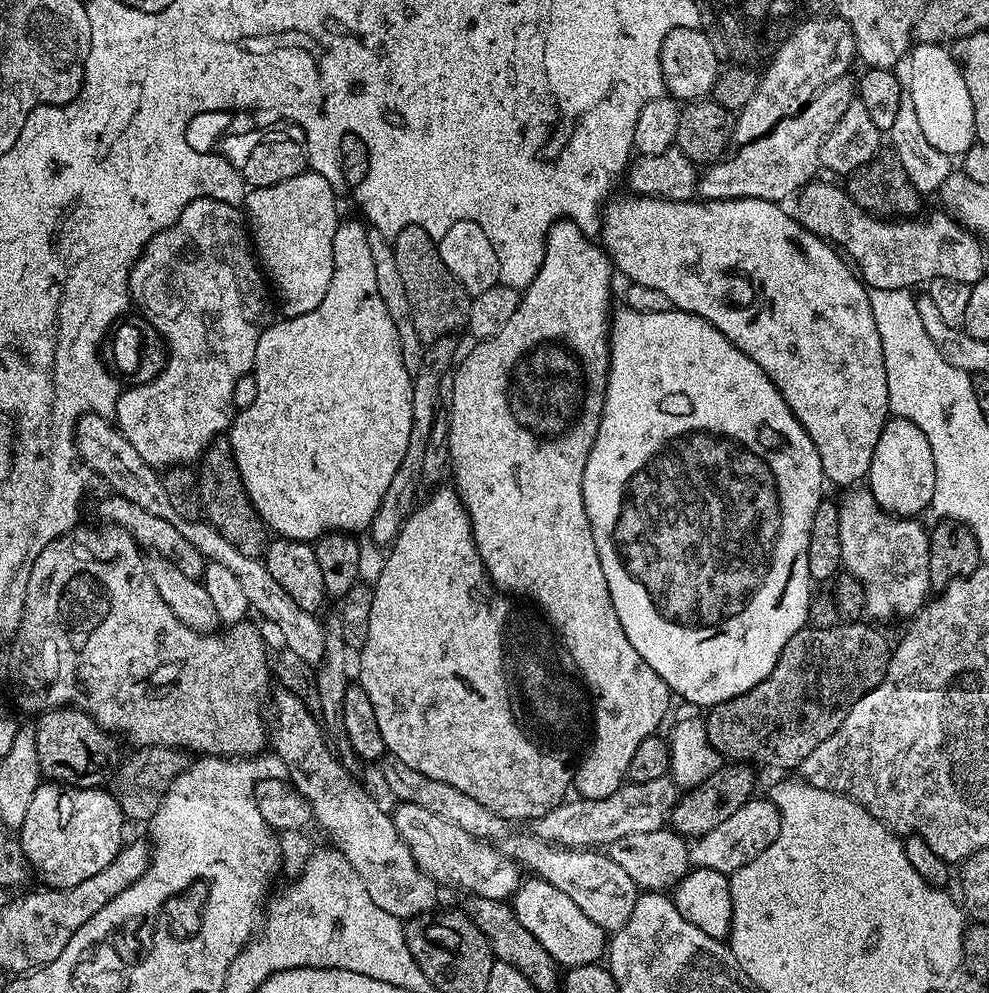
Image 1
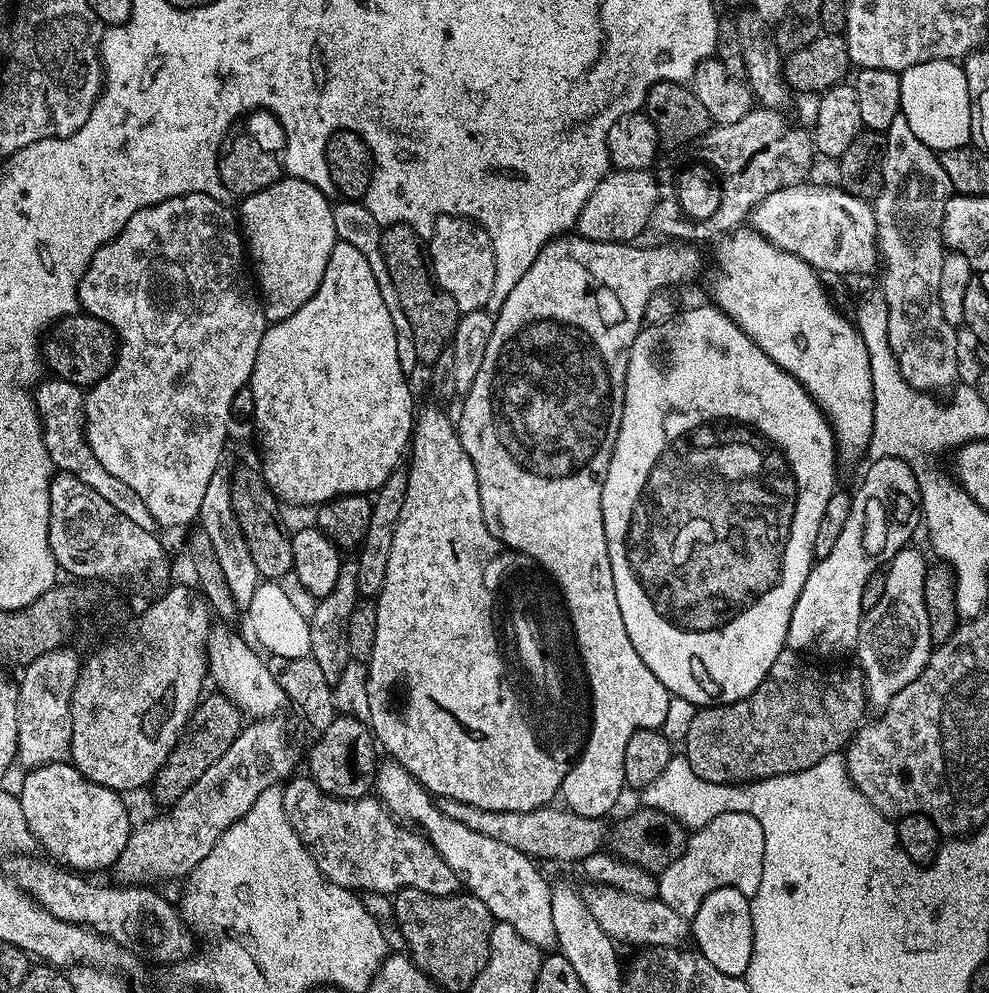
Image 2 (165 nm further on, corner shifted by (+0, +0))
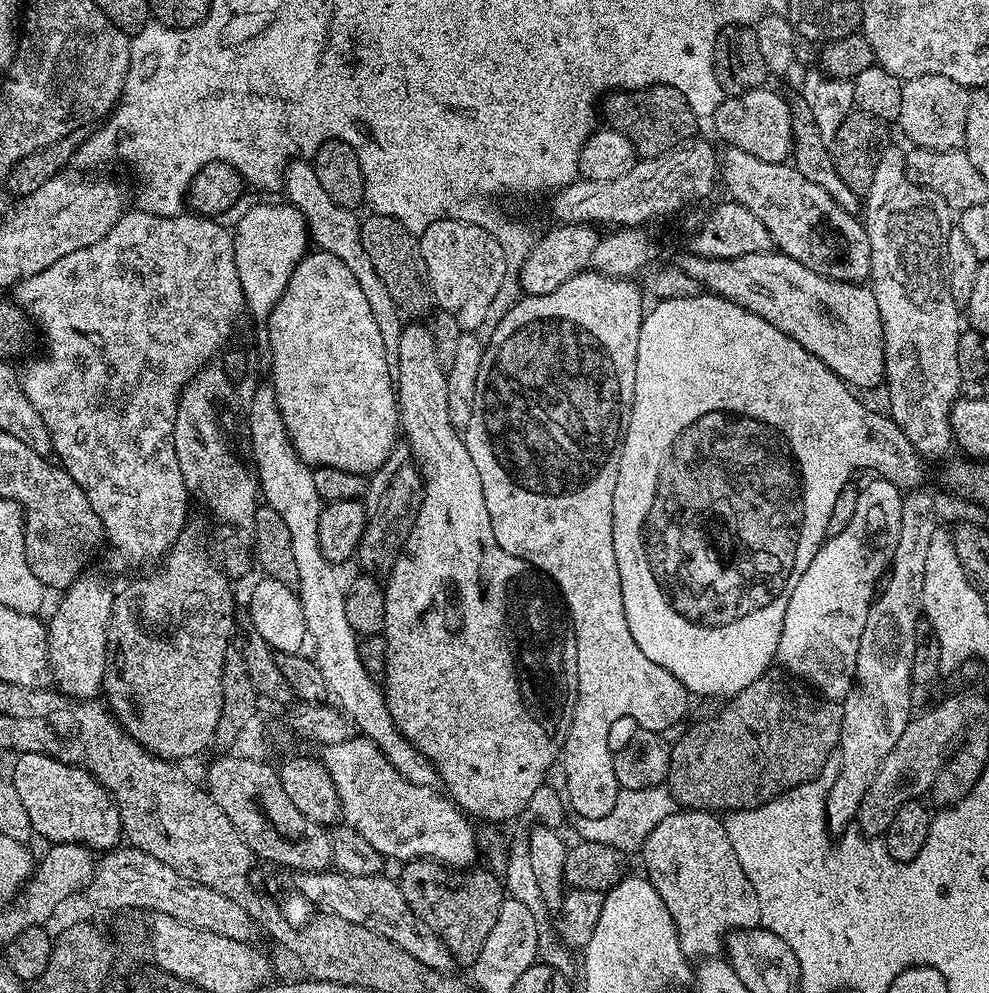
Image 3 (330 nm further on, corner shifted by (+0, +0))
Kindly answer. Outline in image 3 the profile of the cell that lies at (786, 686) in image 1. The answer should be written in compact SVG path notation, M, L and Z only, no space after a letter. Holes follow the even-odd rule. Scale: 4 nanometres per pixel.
M769 670L765 672L757 680L750 682L750 686L746 686L746 690L742 690L738 695L731 697L725 704L728 705L721 712L714 713L709 720L698 721L693 728L686 729L672 744L670 770L668 771L666 784L677 805L683 806L685 809L711 810L716 814L727 814L730 812L741 812L747 808L757 808L766 802L770 802L772 797L780 796L786 790L812 780L820 773L822 766L826 766L826 762L839 749L840 735L842 734L842 718L844 717L843 707L835 700L825 700L823 696L813 691L809 685L793 678L791 675L785 674L783 671Z

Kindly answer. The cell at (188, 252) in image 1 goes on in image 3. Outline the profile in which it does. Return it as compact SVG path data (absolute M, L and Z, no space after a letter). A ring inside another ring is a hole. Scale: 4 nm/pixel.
M139 210L125 211L121 218L114 226L114 230L110 230L110 234L106 234L106 238L102 238L102 242L94 242L94 246L86 246L86 250L74 250L74 254L66 254L66 258L58 258L58 262L54 262L54 266L46 266L46 270L42 270L33 276L27 276L25 280L21 280L15 285L14 295L15 303L24 309L25 313L30 317L31 323L37 329L44 331L44 340L48 343L48 353L41 360L32 360L25 366L24 372L22 368L22 383L24 385L24 393L26 398L30 398L30 402L34 406L34 410L38 410L38 414L42 418L42 422L46 422L48 432L52 435L52 450L58 459L59 467L64 468L70 474L70 478L74 478L74 482L78 482L78 486L82 486L82 490L86 494L86 498L90 502L90 506L94 506L94 510L98 514L100 521L104 526L107 543L113 544L122 555L128 560L152 560L155 556L163 557L165 553L171 549L176 540L180 536L180 531L184 529L184 525L190 519L188 513L188 500L190 501L190 493L183 481L182 471L179 470L178 458L175 457L175 446L172 441L172 435L175 428L175 416L178 410L180 395L184 388L194 378L197 371L203 368L208 361L216 356L215 352L227 342L232 336L232 331L236 328L236 323L240 320L240 315L245 315L246 305L244 295L242 294L242 282L238 282L238 266L234 266L234 242L232 241L232 232L224 229L220 225L221 221L216 218L207 218L199 214L181 214L178 216L157 216L155 212L141 212Z

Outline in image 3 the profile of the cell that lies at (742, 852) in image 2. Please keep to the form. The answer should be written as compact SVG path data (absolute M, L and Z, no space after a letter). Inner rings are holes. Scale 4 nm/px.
M677 810L671 812L669 816L662 816L658 826L654 826L654 830L650 830L650 834L644 840L643 852L645 868L643 871L647 879L651 880L654 890L658 890L662 902L666 902L670 918L674 918L678 942L685 956L719 957L729 932L747 930L760 924L758 894L754 894L754 886L750 886L750 878L746 878L742 870L742 862L738 862L738 854L734 854L734 846L719 815L708 810Z

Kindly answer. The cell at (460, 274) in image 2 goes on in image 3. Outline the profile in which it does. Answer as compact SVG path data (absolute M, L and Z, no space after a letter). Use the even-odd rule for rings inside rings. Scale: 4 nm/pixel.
M439 220L419 233L422 258L426 258L428 284L432 288L435 307L441 312L449 312L464 330L480 330L492 312L492 303L500 296L500 287L504 284L504 275L510 272L510 262L504 257L502 246L482 226L469 220Z

